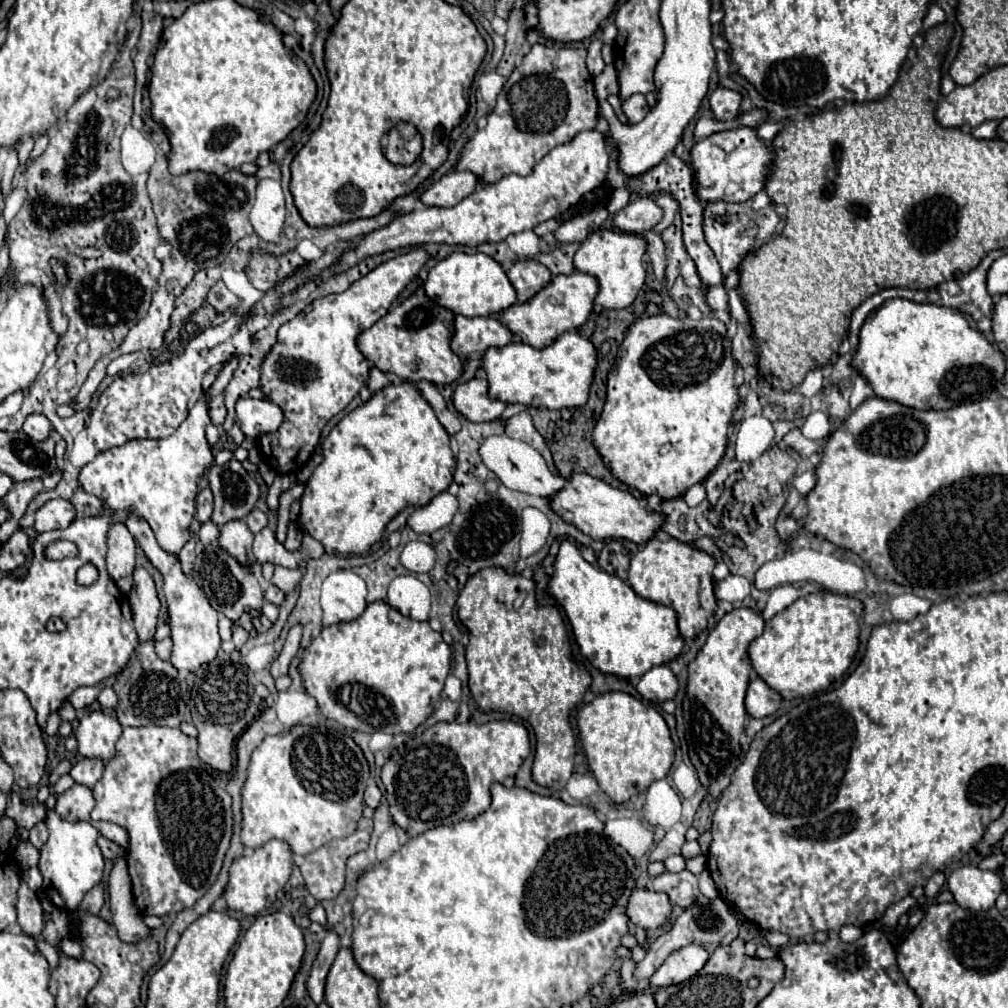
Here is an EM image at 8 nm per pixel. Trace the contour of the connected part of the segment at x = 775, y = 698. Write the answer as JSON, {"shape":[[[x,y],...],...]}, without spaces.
{"shape":[[[751,675],[751,683],[745,697],[745,709],[751,717],[767,717],[773,715],[783,703],[783,697],[773,691],[759,675]]]}

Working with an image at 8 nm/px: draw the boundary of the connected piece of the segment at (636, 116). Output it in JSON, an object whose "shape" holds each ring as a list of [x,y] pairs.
{"shape":[[[631,95],[623,103],[623,113],[627,115],[629,123],[639,123],[649,113],[649,105],[645,101],[645,95]]]}

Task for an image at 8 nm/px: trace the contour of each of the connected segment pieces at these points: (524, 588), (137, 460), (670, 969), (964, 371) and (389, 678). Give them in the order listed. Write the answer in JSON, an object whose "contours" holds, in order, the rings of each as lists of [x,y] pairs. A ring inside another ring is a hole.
{"contours":[[[[503,567],[481,569],[471,575],[465,587],[459,591],[457,599],[457,617],[463,627],[469,631],[467,643],[467,669],[469,669],[469,689],[483,711],[505,711],[519,715],[529,721],[535,729],[535,763],[533,763],[533,781],[561,791],[573,773],[575,759],[575,733],[571,727],[571,711],[583,701],[585,691],[591,685],[591,675],[587,669],[579,669],[571,655],[571,643],[567,627],[561,613],[553,605],[539,605],[535,599],[535,581],[529,581],[523,575],[509,575]],[[525,593],[525,601],[515,609],[515,599]],[[545,637],[545,645],[537,647],[535,639]]],[[[205,397],[195,403],[187,419],[167,439],[135,439],[121,447],[99,453],[81,469],[81,487],[105,505],[121,505],[121,521],[133,509],[153,529],[157,543],[167,553],[179,553],[191,539],[187,527],[195,517],[195,497],[205,469],[213,463],[213,453],[205,439],[205,427],[211,423]]],[[[693,945],[681,947],[679,951],[669,955],[669,959],[665,959],[665,963],[655,971],[649,983],[653,987],[683,983],[685,979],[691,979],[693,975],[697,975],[697,971],[701,971],[707,959],[709,959],[709,951],[705,951],[703,947],[693,947]]],[[[889,299],[867,317],[861,327],[859,349],[853,357],[853,365],[863,377],[867,377],[877,397],[891,399],[913,409],[951,409],[955,405],[989,399],[999,393],[999,383],[1007,371],[1005,355],[987,341],[971,315],[951,307],[915,303],[907,299]]],[[[375,601],[367,605],[357,619],[321,629],[319,637],[303,651],[299,671],[307,693],[317,699],[319,709],[327,719],[335,719],[343,727],[355,731],[385,731],[397,735],[413,733],[435,711],[435,705],[441,705],[441,691],[451,671],[451,657],[451,647],[427,621],[411,621],[385,601]]]]}

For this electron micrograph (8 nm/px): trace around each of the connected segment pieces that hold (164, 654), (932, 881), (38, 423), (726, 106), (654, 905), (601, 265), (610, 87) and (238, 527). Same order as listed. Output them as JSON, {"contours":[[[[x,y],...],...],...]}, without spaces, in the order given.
{"contours":[[[[167,637],[167,639],[163,639],[163,641],[157,641],[155,643],[155,651],[157,651],[157,655],[163,659],[163,661],[167,661],[169,657],[171,657],[171,651],[173,651],[173,641]]],[[[935,873],[935,875],[931,875],[929,881],[927,881],[927,885],[925,885],[925,897],[933,899],[933,897],[939,893],[941,885],[943,885],[943,873]]],[[[29,415],[27,421],[23,423],[23,431],[37,441],[45,441],[49,437],[49,433],[53,431],[49,419],[45,415]]],[[[717,87],[713,91],[713,95],[709,97],[709,103],[711,103],[711,109],[719,121],[731,121],[731,119],[739,117],[741,95],[737,91]]],[[[633,889],[627,915],[635,925],[639,925],[647,931],[657,931],[659,927],[663,927],[669,921],[671,909],[673,909],[673,905],[669,901],[669,895],[655,893],[649,889],[647,891]]],[[[599,229],[581,243],[579,251],[575,253],[575,267],[583,273],[597,277],[599,281],[599,293],[595,299],[597,303],[601,303],[605,309],[623,309],[635,301],[639,289],[645,283],[643,265],[645,253],[647,241],[643,237],[615,229]]],[[[607,65],[605,71],[595,79],[595,89],[603,89],[605,95],[617,93],[617,71],[613,65]]],[[[231,521],[221,527],[219,547],[223,551],[227,551],[229,555],[233,555],[233,559],[237,559],[237,563],[247,565],[247,567],[249,567],[249,563],[255,563],[251,543],[253,543],[253,533],[249,531],[245,521]]]]}

